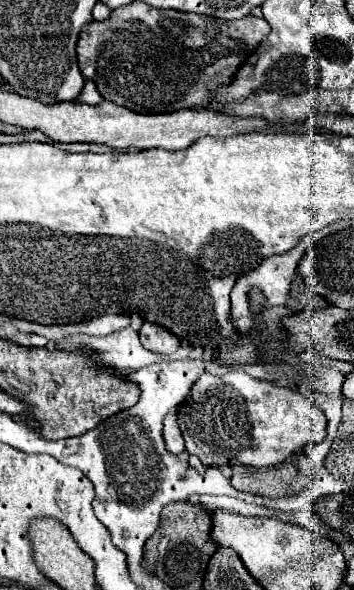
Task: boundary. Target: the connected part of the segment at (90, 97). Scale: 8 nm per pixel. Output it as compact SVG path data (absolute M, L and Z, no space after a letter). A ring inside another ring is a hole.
M86 81L86 85L82 87L82 91L78 95L78 101L88 103L88 105L100 105L100 99L102 99L102 95L96 91L96 85L92 81Z

